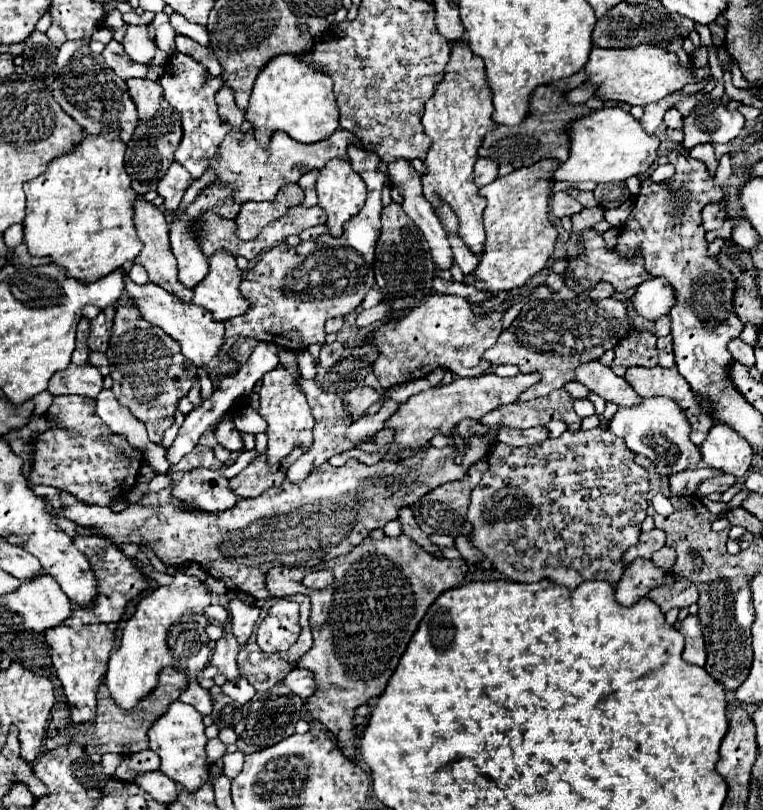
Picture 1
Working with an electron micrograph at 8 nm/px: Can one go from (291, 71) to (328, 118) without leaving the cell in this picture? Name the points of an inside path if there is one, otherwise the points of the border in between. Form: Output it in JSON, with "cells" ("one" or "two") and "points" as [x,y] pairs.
{"cells":"one","points":[[306,110]]}

